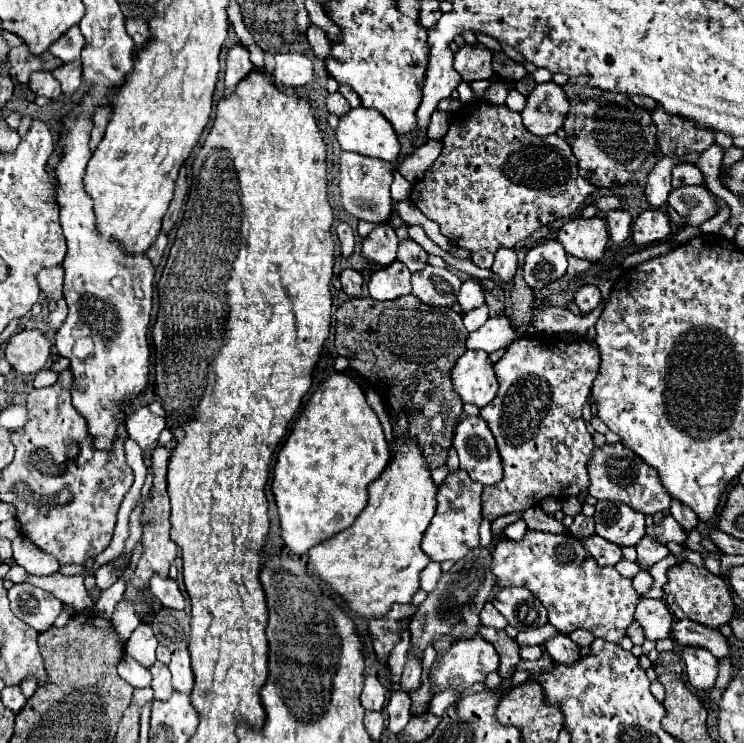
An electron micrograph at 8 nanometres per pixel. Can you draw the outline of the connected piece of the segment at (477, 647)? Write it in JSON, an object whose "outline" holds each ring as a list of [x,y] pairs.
{"outline":[[[482,636],[458,640],[440,656],[432,672],[434,682],[442,690],[450,678],[462,678],[462,688],[468,688],[474,682],[484,682],[490,672],[498,670],[498,660],[498,652]]]}

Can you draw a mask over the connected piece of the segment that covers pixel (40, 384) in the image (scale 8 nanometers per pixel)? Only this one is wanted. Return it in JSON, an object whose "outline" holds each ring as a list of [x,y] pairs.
{"outline":[[[46,368],[46,370],[40,370],[36,374],[36,378],[34,378],[32,384],[34,384],[34,388],[46,388],[46,386],[52,386],[56,380],[58,380],[58,374]]]}

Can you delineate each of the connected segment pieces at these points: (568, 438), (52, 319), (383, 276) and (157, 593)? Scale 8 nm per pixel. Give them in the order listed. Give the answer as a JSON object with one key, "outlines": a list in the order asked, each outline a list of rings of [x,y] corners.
{"outlines":[[[[524,336],[516,338],[504,352],[504,356],[494,364],[500,390],[490,406],[480,408],[480,416],[486,420],[488,428],[496,438],[496,446],[504,466],[504,478],[498,484],[484,486],[482,492],[482,518],[492,522],[498,516],[528,510],[538,506],[540,500],[554,496],[566,500],[570,496],[588,490],[590,478],[586,464],[592,456],[594,442],[586,424],[582,420],[582,406],[588,402],[592,382],[596,378],[600,364],[598,348],[586,338],[572,338],[566,342],[556,336]]],[[[62,298],[62,300],[58,302],[58,308],[48,314],[48,326],[50,326],[50,330],[56,332],[56,330],[64,324],[64,320],[66,320],[66,300]]],[[[394,262],[378,270],[370,280],[370,296],[376,300],[392,300],[410,294],[410,270],[402,262]]],[[[154,576],[150,582],[150,592],[154,594],[156,600],[162,602],[164,608],[172,610],[184,610],[184,596],[178,590],[178,584],[170,578],[160,578]]]]}

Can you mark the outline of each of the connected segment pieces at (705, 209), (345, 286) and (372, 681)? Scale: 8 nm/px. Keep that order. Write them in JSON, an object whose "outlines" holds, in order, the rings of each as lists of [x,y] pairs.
{"outlines":[[[[704,186],[678,188],[668,194],[668,204],[680,214],[682,226],[700,228],[706,220],[718,214],[718,200]]],[[[346,268],[340,274],[340,282],[342,282],[342,292],[348,298],[360,298],[360,292],[362,292],[362,276],[360,276],[360,272],[356,272],[352,268]]],[[[366,676],[362,690],[362,706],[366,710],[382,710],[386,702],[386,688],[378,682],[376,676]]]]}

